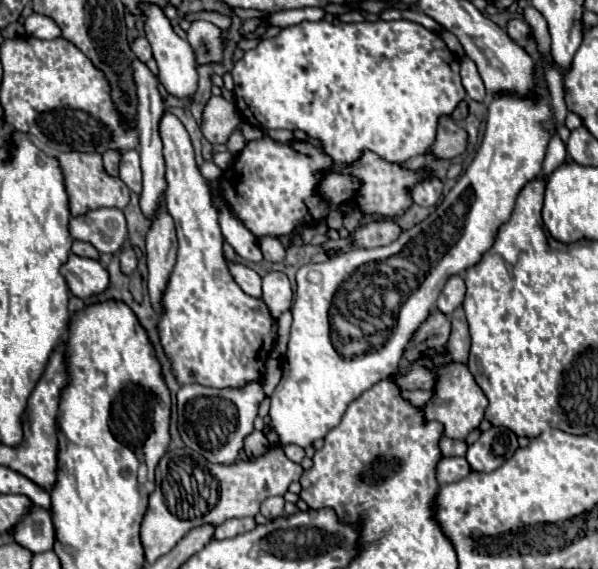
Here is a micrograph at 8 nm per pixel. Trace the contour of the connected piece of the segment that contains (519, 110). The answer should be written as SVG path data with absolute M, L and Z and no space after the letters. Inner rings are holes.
M532 34L524 50L536 62L536 88L526 96L500 92L488 102L486 132L480 150L434 214L418 226L404 230L390 246L374 250L356 248L322 264L306 264L298 270L292 334L288 352L282 358L284 378L270 396L270 420L282 444L308 448L314 440L322 440L328 430L340 424L354 398L398 368L410 334L426 320L446 280L482 258L492 246L498 226L510 218L522 186L540 174L546 146L556 130L556 118L548 86L544 84L542 54ZM394 258L404 260L400 268L394 268ZM374 278L384 278L400 294L402 302L396 316L384 316L370 294L366 294L364 288L374 288ZM340 322L346 326L340 326Z

